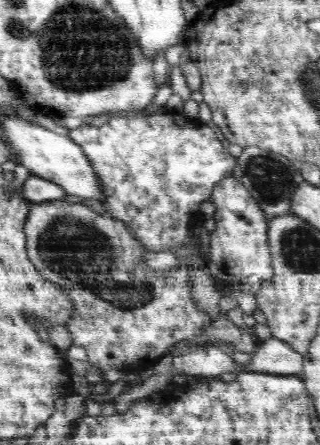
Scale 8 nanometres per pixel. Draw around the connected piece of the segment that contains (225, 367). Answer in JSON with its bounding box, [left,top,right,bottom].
[172,345,243,378]

